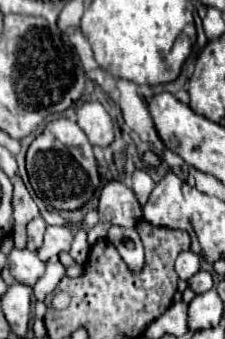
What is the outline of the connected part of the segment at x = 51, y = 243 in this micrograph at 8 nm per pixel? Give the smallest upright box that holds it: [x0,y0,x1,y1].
[38,226,72,262]

